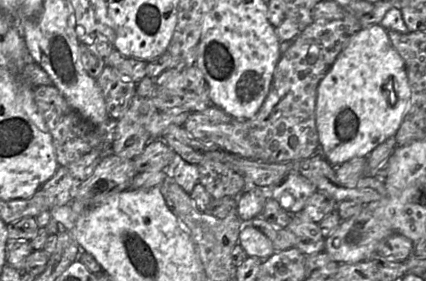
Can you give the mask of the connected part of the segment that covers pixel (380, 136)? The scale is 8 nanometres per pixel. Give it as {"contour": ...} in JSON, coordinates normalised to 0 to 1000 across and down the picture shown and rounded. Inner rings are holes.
{"contour":[[[894,85],[847,103],[791,199],[744,313],[742,448],[758,555],[784,594],[831,559],[862,559],[911,491],[925,488],[958,402],[962,356],[951,221],[923,167],[911,110]]]}

